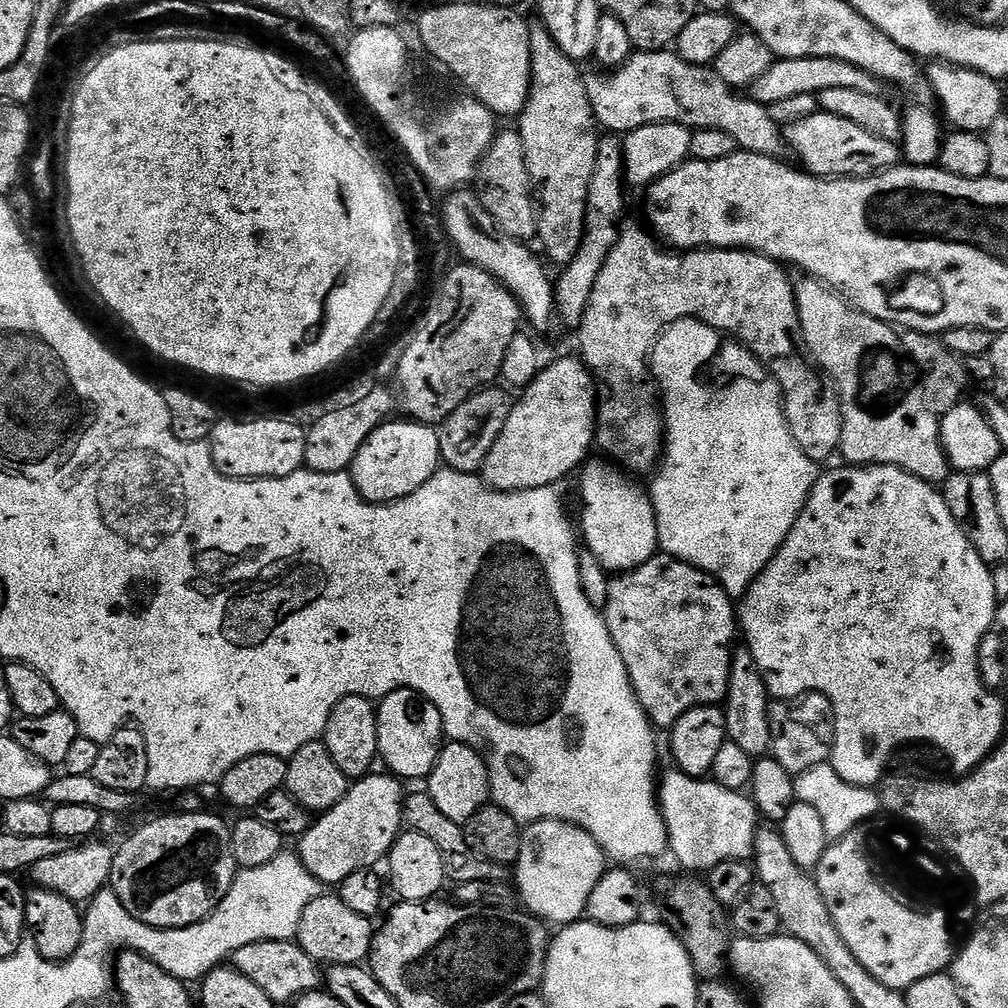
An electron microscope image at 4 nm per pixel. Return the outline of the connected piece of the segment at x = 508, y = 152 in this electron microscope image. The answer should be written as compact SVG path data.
M497 131L496 137L492 139L492 145L488 148L488 153L484 155L478 169L478 181L481 188L478 188L478 195L482 206L494 218L494 222L510 238L521 242L532 242L538 236L538 208L534 203L534 181L532 175L528 173L526 166L526 150L522 150L522 138L519 131L504 132Z

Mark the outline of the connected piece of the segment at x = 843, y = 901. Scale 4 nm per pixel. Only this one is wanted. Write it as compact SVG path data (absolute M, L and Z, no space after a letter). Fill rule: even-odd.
M880 819L865 823L868 824L865 828L850 829L841 840L833 839L814 869L814 879L822 894L822 902L826 902L826 910L830 910L834 926L838 926L838 934L842 934L842 942L850 946L850 954L854 954L854 958L858 958L858 962L862 962L862 966L878 978L878 982L897 990L906 990L914 986L914 982L930 978L930 974L951 969L958 951L956 931L964 927L967 929L973 923L974 900L969 885L960 884L959 864L937 840L920 840L922 832L915 824L901 823L900 832L896 832L895 819ZM896 844L900 844L900 852L895 852ZM943 876L952 876L948 884L944 884Z

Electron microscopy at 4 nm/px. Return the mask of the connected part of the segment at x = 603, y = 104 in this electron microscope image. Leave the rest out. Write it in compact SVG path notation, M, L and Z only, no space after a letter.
M636 50L623 66L615 69L611 74L604 75L608 76L587 77L588 93L597 125L609 133L627 134L647 124L680 124L689 130L713 128L730 134L730 138L734 138L736 145L745 152L757 152L763 156L774 157L781 155L782 128L768 113L767 107L747 95L737 94L726 82L722 82L722 78L718 78L718 74L711 67L703 64L687 64L672 50L663 52Z

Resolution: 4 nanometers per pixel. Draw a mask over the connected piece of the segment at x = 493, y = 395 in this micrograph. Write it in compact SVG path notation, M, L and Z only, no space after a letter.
M488 386L473 392L466 402L462 402L462 406L458 406L458 410L454 410L454 414L450 414L439 425L440 459L456 472L479 473L498 434L502 434L502 426L506 426L506 418L510 418L513 397L508 397L502 389L496 387Z

